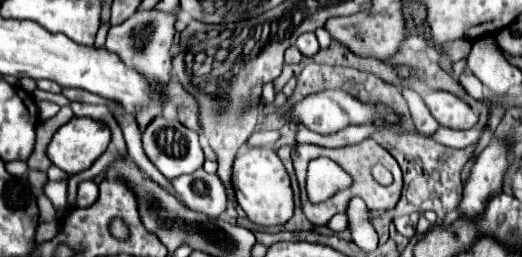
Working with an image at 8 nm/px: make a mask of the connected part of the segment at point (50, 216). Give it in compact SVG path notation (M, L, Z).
M40 194L38 204L40 204L40 222L54 222L56 220L56 210L54 210L52 202L44 194Z

